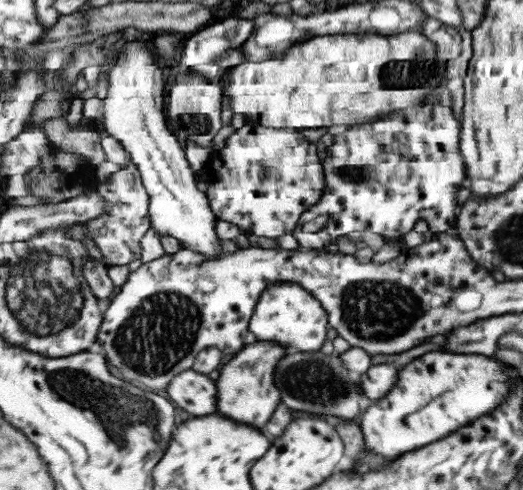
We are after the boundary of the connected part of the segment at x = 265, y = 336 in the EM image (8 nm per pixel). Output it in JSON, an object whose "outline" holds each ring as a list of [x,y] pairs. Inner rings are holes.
{"outline":[[[276,283],[263,292],[251,324],[250,332],[258,340],[301,352],[317,352],[326,342],[329,317],[327,309],[308,289],[296,283]]]}

